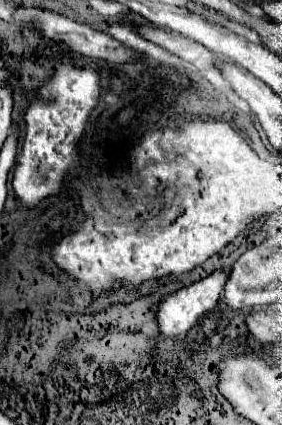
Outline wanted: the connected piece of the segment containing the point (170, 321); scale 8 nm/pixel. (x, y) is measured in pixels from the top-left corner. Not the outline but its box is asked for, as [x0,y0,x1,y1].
[154,270,228,336]

